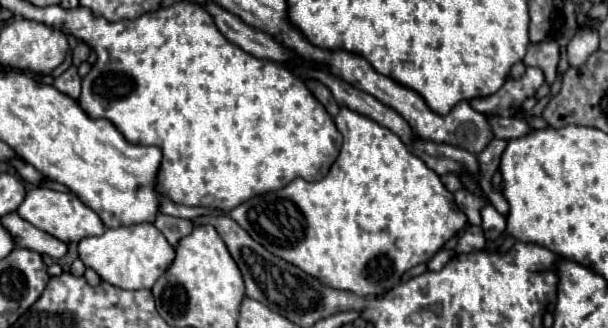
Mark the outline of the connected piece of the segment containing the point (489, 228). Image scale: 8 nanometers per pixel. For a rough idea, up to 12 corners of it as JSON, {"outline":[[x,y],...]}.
{"outline":[[489,203],[481,209],[487,239],[505,231],[505,217]]}

